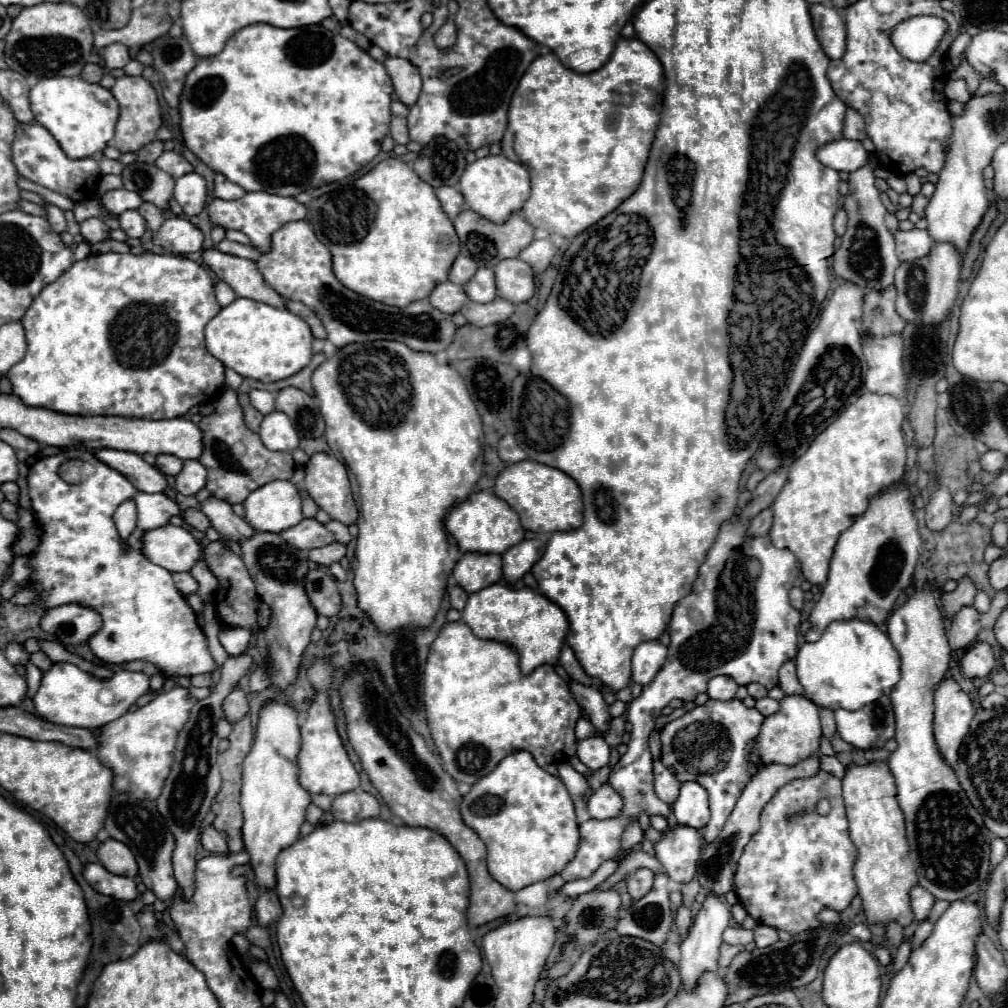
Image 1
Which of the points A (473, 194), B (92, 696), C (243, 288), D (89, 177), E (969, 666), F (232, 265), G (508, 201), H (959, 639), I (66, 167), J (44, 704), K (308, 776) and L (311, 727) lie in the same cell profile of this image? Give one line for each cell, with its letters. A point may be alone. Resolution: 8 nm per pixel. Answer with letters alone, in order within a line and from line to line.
A G
B J
C F
D I
E
H
K L

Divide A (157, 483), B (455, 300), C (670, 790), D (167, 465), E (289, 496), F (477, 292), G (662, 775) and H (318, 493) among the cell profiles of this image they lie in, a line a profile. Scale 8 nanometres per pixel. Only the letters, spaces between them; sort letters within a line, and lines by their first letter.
A
B
C G
D
E
F
H

